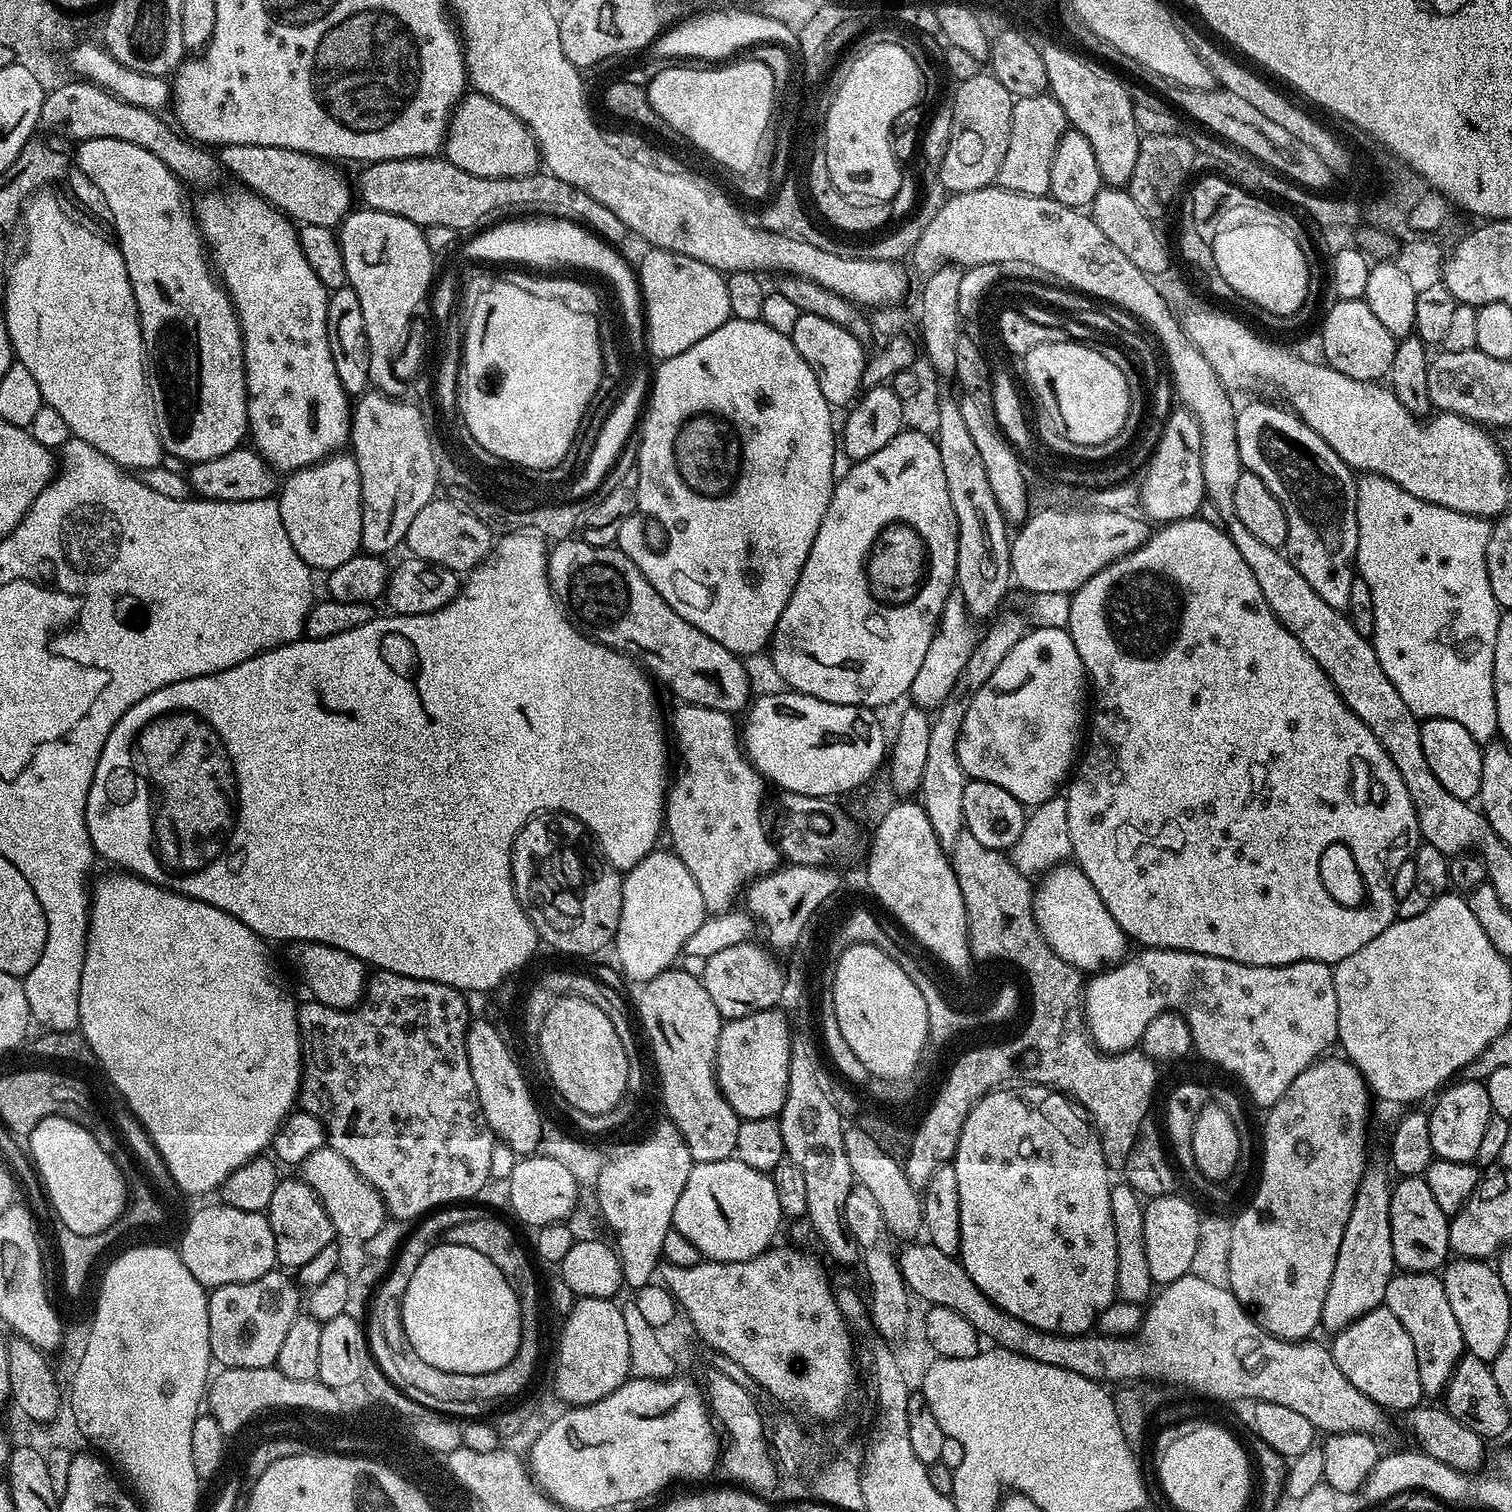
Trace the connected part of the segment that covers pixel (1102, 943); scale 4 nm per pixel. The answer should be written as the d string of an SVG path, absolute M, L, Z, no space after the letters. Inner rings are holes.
M1068 862L1043 873L1041 880L1044 881L1034 888L1032 916L1042 938L1058 958L1070 962L1070 966L1079 968L1084 974L1105 971L1125 959L1130 941L1122 926L1114 922L1114 914L1106 910L1106 902L1102 902L1084 871Z

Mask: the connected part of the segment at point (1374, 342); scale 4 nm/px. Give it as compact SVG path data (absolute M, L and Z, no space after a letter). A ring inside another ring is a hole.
M1363 298L1359 300L1337 299L1335 303L1336 305L1325 314L1324 327L1321 327L1318 332L1322 336L1323 349L1325 350L1325 364L1329 368L1346 374L1346 378L1371 380L1373 382L1383 381L1390 369L1392 369L1394 350L1398 343L1397 337L1392 336L1390 330L1386 330L1386 326L1382 326L1382 322L1378 322L1378 317L1373 314L1370 306Z

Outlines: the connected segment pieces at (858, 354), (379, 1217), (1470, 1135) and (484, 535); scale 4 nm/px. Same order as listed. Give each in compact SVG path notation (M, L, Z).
M801 312L798 323L791 334L794 346L802 358L814 370L814 378L818 378L818 390L822 390L822 398L832 405L833 409L851 405L862 392L862 374L866 363L865 345L850 330L842 326L834 326L834 322L826 322L826 318L818 318L818 314Z
M327 1146L314 1150L314 1154L310 1154L310 1158L306 1158L303 1164L299 1165L298 1176L320 1197L326 1214L330 1214L336 1236L341 1241L367 1242L374 1238L374 1234L378 1234L378 1230L382 1230L384 1221L389 1219L380 1192L364 1181L358 1170L354 1170L354 1166L350 1166L350 1162L346 1162L346 1158L338 1154L338 1150Z
M1464 1078L1461 1084L1456 1083L1449 1083L1435 1097L1436 1105L1428 1112L1430 1142L1439 1159L1471 1164L1478 1154L1482 1134L1486 1134L1486 1126L1492 1121L1490 1094L1486 1094L1486 1086L1476 1078Z
M447 498L430 501L422 510L418 510L414 522L410 522L410 530L406 537L406 548L418 560L434 562L438 566L446 566L457 574L471 573L472 569L484 563L484 557L494 547L493 529L483 524L480 519Z

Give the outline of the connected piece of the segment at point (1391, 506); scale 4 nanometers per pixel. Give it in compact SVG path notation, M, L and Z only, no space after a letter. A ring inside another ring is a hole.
M1364 474L1359 477L1356 486L1356 505L1358 506L1358 554L1356 555L1356 571L1358 576L1370 586L1371 597L1374 598L1374 630L1370 637L1372 649L1378 654L1378 662L1382 662L1382 670L1386 670L1386 678L1394 682L1394 690L1402 697L1402 702L1410 706L1410 710L1418 718L1433 720L1434 718L1450 718L1454 722L1462 722L1466 730L1475 738L1476 743L1484 746L1497 735L1494 682L1494 648L1498 635L1499 620L1502 609L1490 590L1488 577L1488 539L1492 533L1492 524L1485 517L1462 514L1458 510L1443 508L1425 500L1414 498L1402 486L1390 482L1385 476Z

